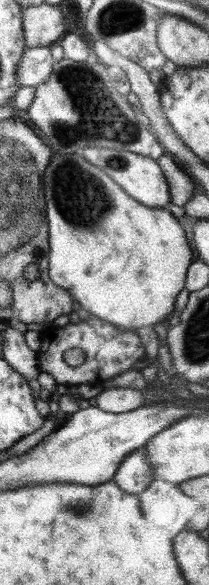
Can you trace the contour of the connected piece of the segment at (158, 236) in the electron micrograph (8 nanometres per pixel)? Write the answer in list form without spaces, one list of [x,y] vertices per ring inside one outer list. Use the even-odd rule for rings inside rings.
[[[53,153],[51,161],[44,171],[44,196],[46,196],[46,206],[48,206],[46,212],[48,212],[48,224],[50,224],[49,277],[52,282],[57,287],[66,289],[81,304],[81,308],[115,327],[136,329],[142,328],[142,326],[156,326],[159,322],[165,322],[174,310],[177,296],[185,287],[187,270],[192,262],[192,248],[186,239],[180,220],[174,217],[168,208],[140,204],[123,192],[122,187],[116,184],[101,168],[90,164],[82,156],[76,156],[76,154],[68,156],[68,154]]]

